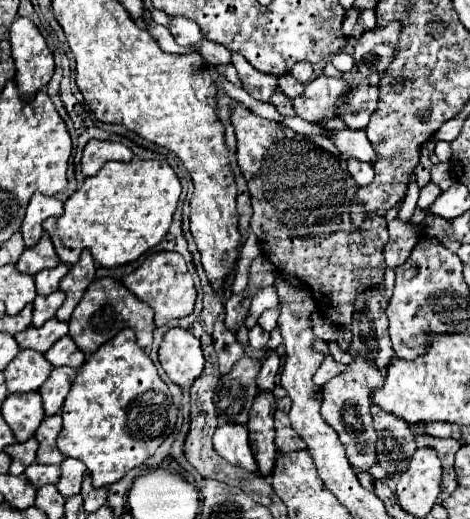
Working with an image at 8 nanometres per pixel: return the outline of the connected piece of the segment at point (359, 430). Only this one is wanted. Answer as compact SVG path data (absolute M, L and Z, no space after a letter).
M355 358L347 366L345 374L329 380L323 386L321 418L339 434L339 440L345 446L349 464L359 472L367 472L371 466L377 464L377 458L367 456L367 454L373 454L373 456L377 454L375 450L377 434L375 434L375 428L371 426L373 418L369 414L369 408L371 408L371 390L383 386L381 382L385 382L381 370L373 370L373 366L365 366L365 362L359 362L359 358Z

